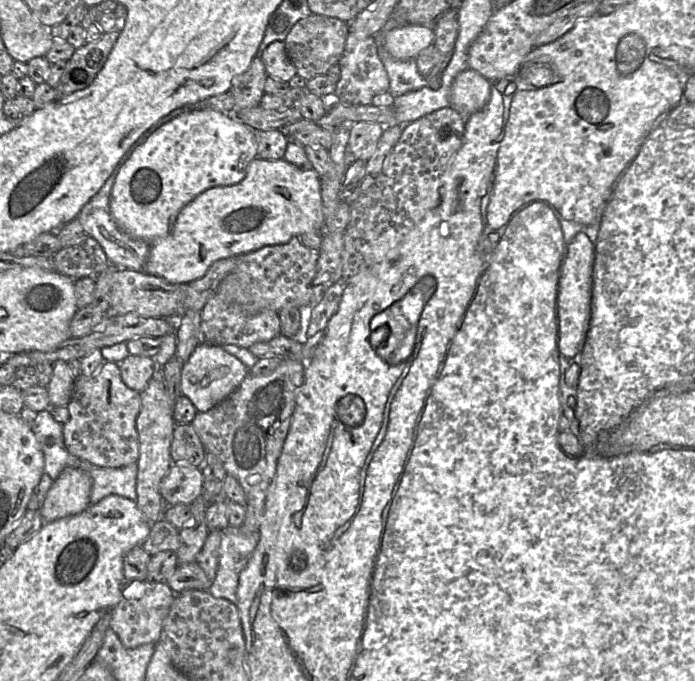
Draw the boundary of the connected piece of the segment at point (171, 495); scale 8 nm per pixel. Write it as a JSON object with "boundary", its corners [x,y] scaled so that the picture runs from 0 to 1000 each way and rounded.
{"boundary":[[[247,680],[230,708],[229,722],[240,743],[273,742],[292,722],[289,687]]]}

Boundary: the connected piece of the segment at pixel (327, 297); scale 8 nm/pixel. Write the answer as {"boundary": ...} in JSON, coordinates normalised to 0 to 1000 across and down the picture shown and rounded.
{"boundary":[[[491,408],[475,419],[466,429],[459,445],[449,452],[445,477],[440,488],[442,498],[456,488],[468,485],[473,470],[483,460],[492,436],[495,414]]]}

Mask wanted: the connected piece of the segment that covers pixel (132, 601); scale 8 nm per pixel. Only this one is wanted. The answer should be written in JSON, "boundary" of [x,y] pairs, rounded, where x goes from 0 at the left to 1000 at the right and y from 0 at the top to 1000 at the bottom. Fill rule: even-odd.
{"boundary":[[[180,850],[174,869],[173,883],[160,897],[158,921],[181,952],[193,953],[207,946],[224,947],[253,872],[239,855],[222,855],[213,850]]]}

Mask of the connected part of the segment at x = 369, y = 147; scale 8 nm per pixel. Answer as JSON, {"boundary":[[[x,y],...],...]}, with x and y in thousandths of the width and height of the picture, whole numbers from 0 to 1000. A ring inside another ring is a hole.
{"boundary":[[[517,178],[502,182],[502,219],[512,233],[528,236],[540,223],[553,184],[542,179]]]}

